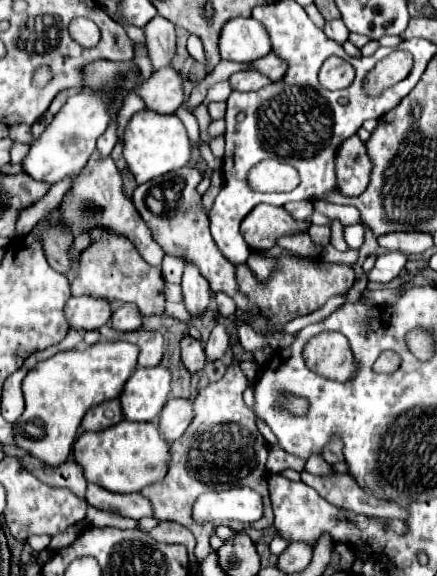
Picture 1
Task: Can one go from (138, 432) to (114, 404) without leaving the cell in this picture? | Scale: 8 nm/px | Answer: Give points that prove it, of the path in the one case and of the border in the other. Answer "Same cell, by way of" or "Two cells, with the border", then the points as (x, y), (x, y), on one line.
Two cells, with the border (80, 431), (103, 431), (108, 427), (113, 427), (115, 424), (121, 423), (124, 419)

